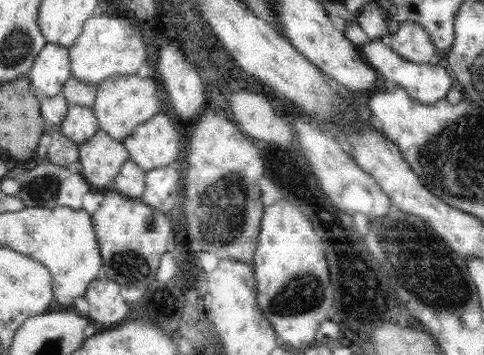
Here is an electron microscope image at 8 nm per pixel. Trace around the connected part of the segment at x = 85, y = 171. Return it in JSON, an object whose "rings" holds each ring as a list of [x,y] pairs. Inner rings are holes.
{"rings":[[[100,128],[87,142],[79,144],[81,174],[97,191],[115,183],[123,166],[130,161],[130,150],[124,141],[111,137]]]}

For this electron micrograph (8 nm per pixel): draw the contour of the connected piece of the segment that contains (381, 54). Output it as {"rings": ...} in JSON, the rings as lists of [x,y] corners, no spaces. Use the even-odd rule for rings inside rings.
{"rings":[[[380,39],[368,40],[360,46],[361,58],[369,64],[376,72],[382,83],[391,81],[401,87],[413,100],[421,101],[423,104],[433,104],[438,100],[446,98],[446,92],[451,86],[451,77],[445,72],[445,68],[438,64],[412,63],[401,56],[397,56],[393,50],[384,45]]]}

